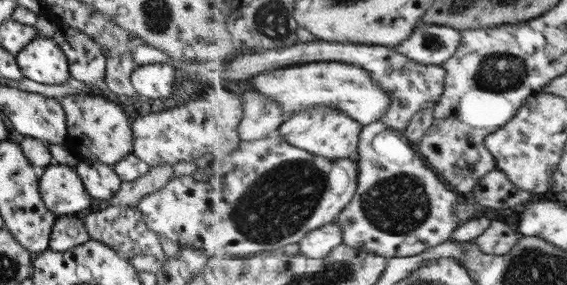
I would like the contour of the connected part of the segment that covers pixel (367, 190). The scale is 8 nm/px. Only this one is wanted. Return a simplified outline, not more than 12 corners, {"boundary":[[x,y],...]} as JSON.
{"boundary":[[364,126],[344,244],[415,257],[461,198],[404,132]]}

